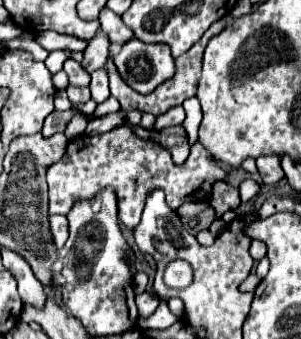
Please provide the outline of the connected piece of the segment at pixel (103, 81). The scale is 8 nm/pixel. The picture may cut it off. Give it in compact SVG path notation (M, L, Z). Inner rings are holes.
M97 70L91 74L89 90L91 90L91 98L95 102L103 102L109 98L109 86L107 86L107 72L105 70Z

